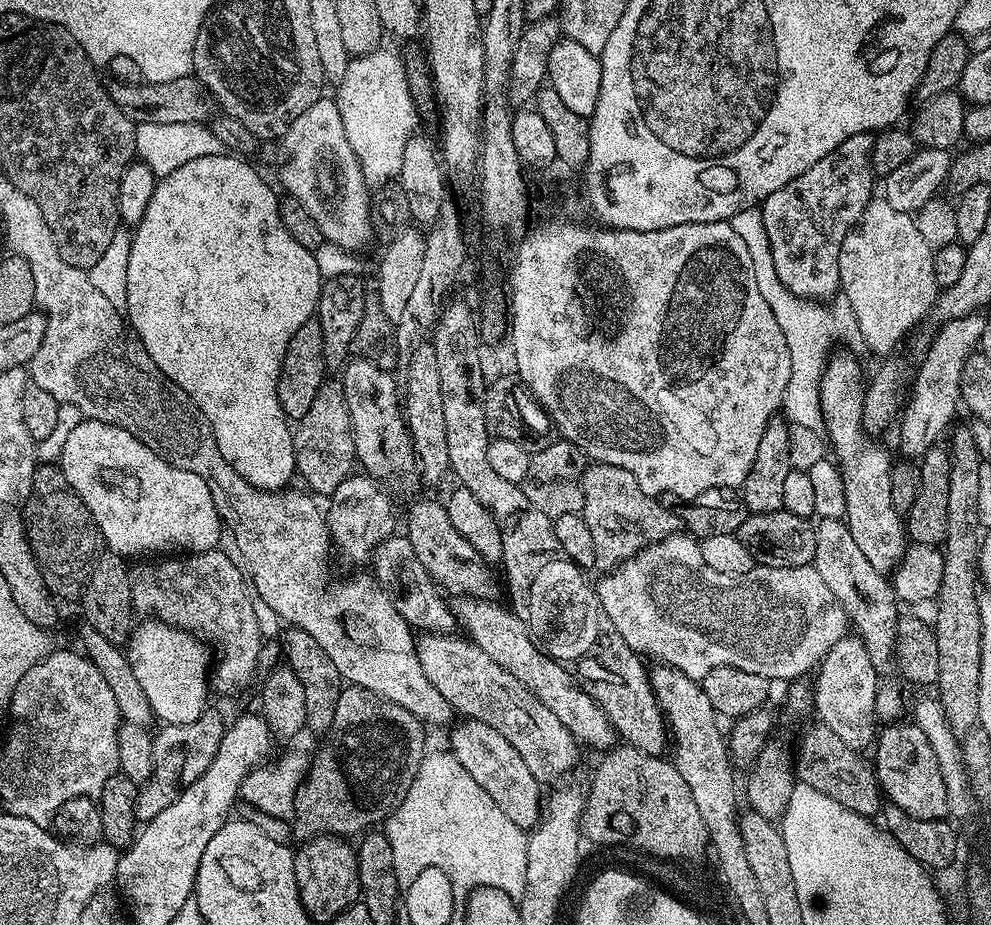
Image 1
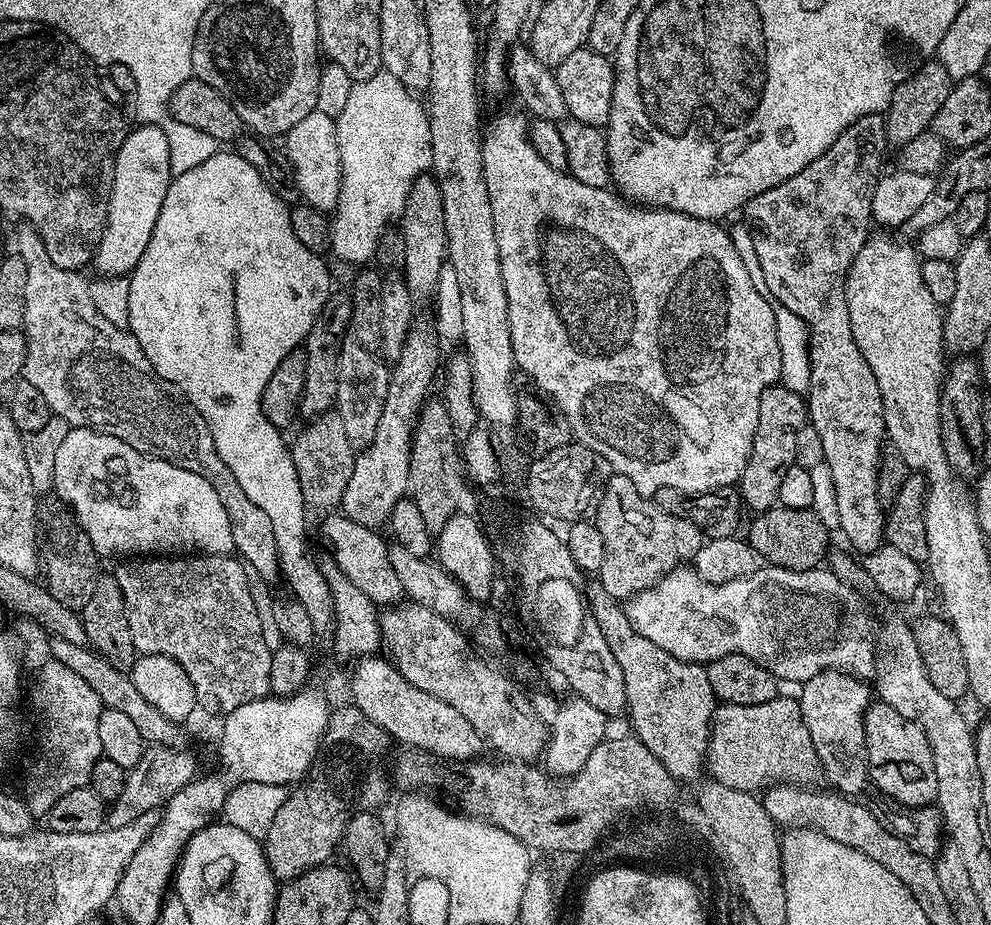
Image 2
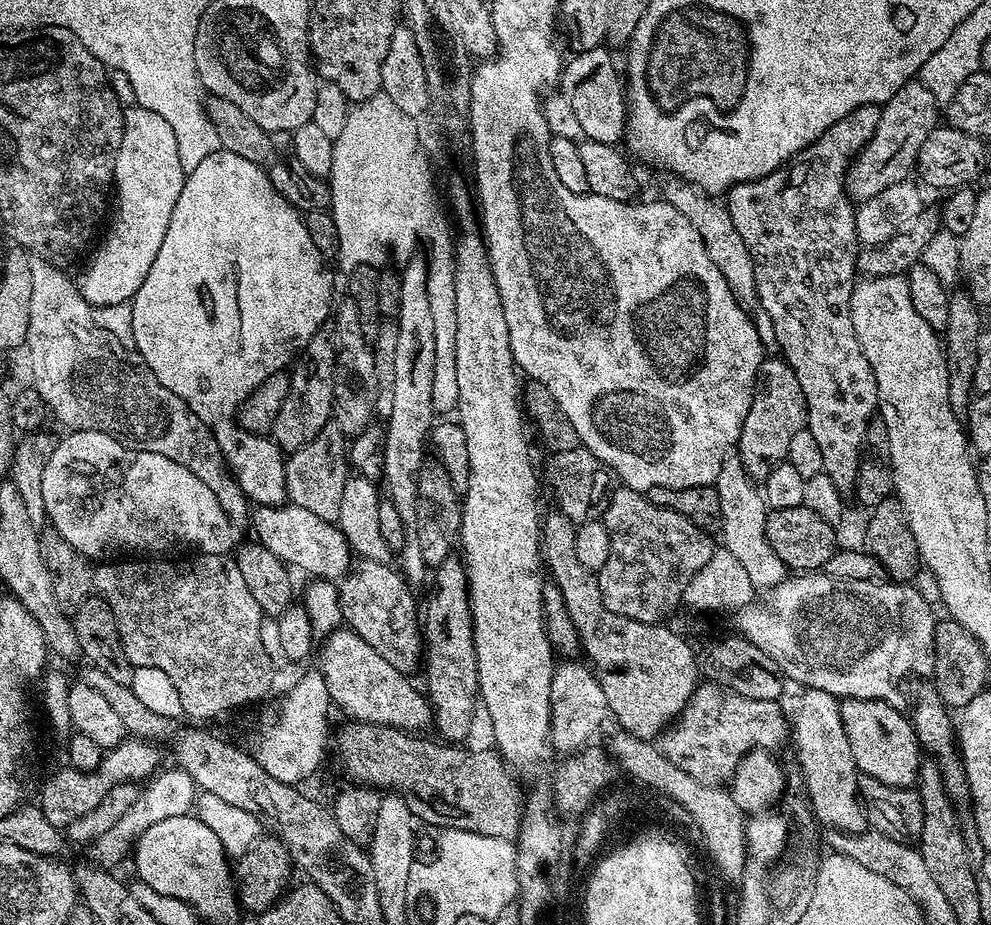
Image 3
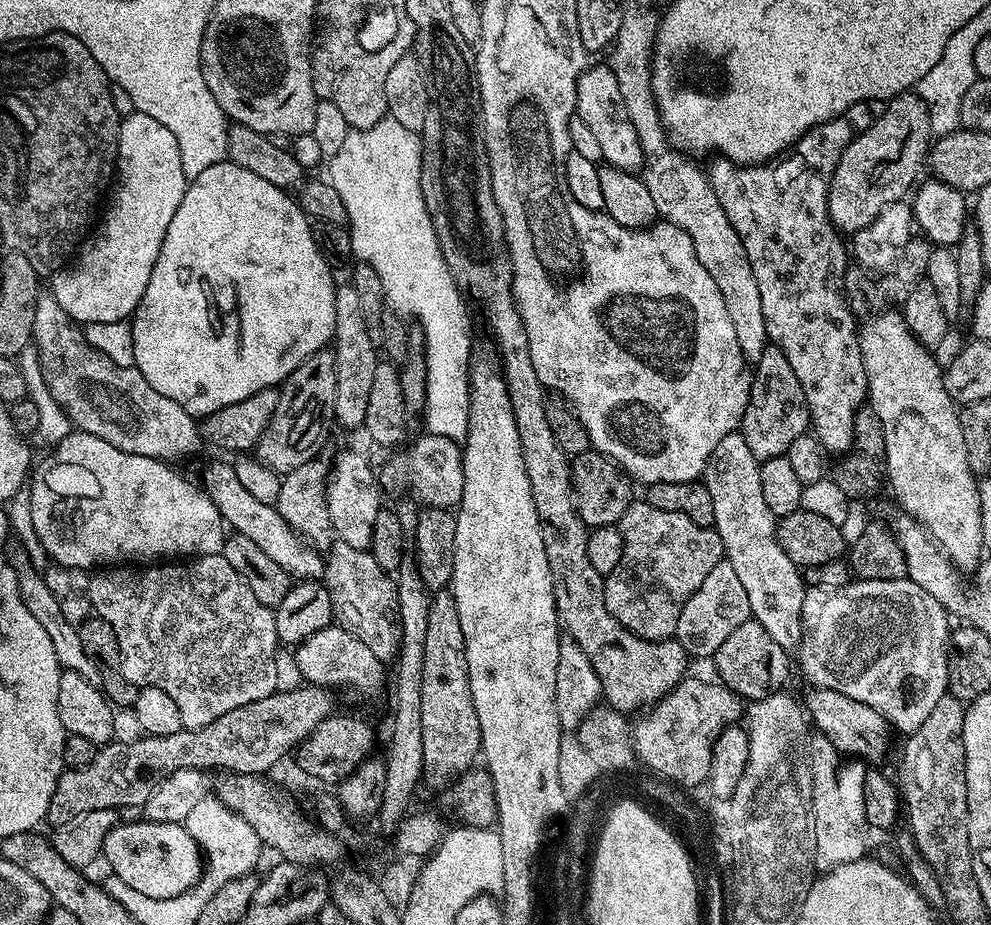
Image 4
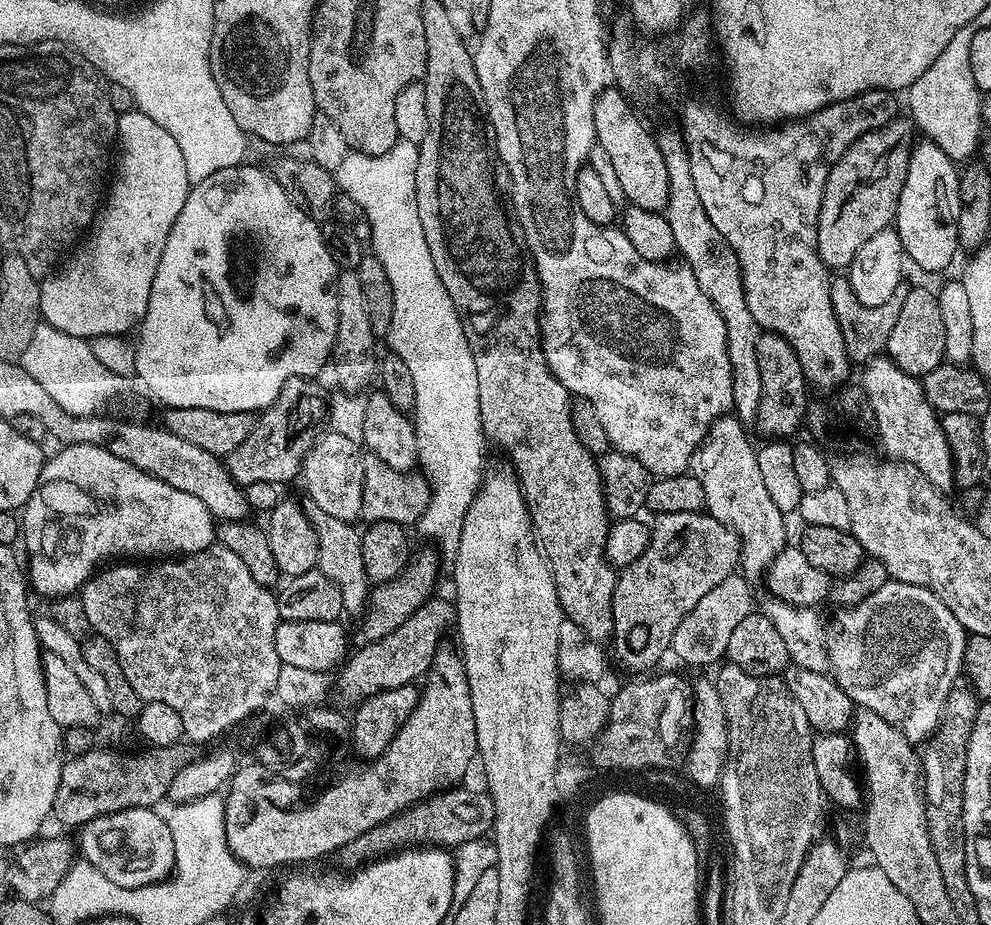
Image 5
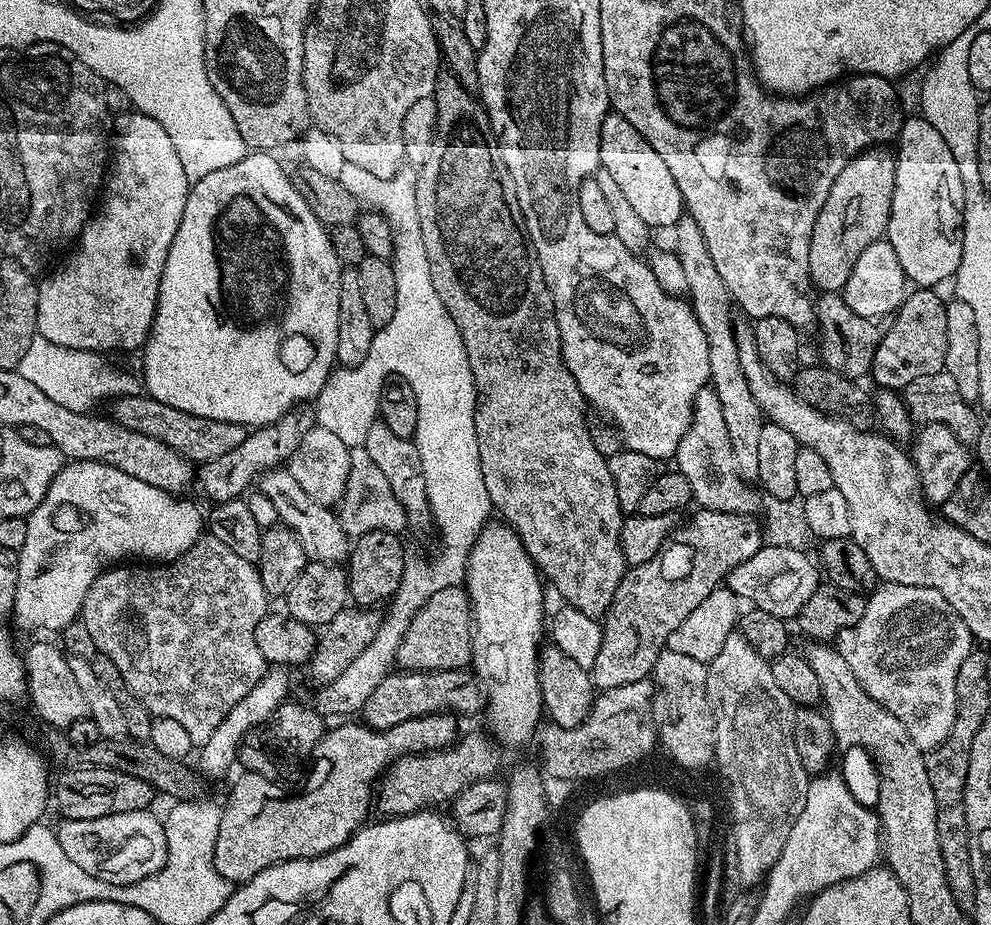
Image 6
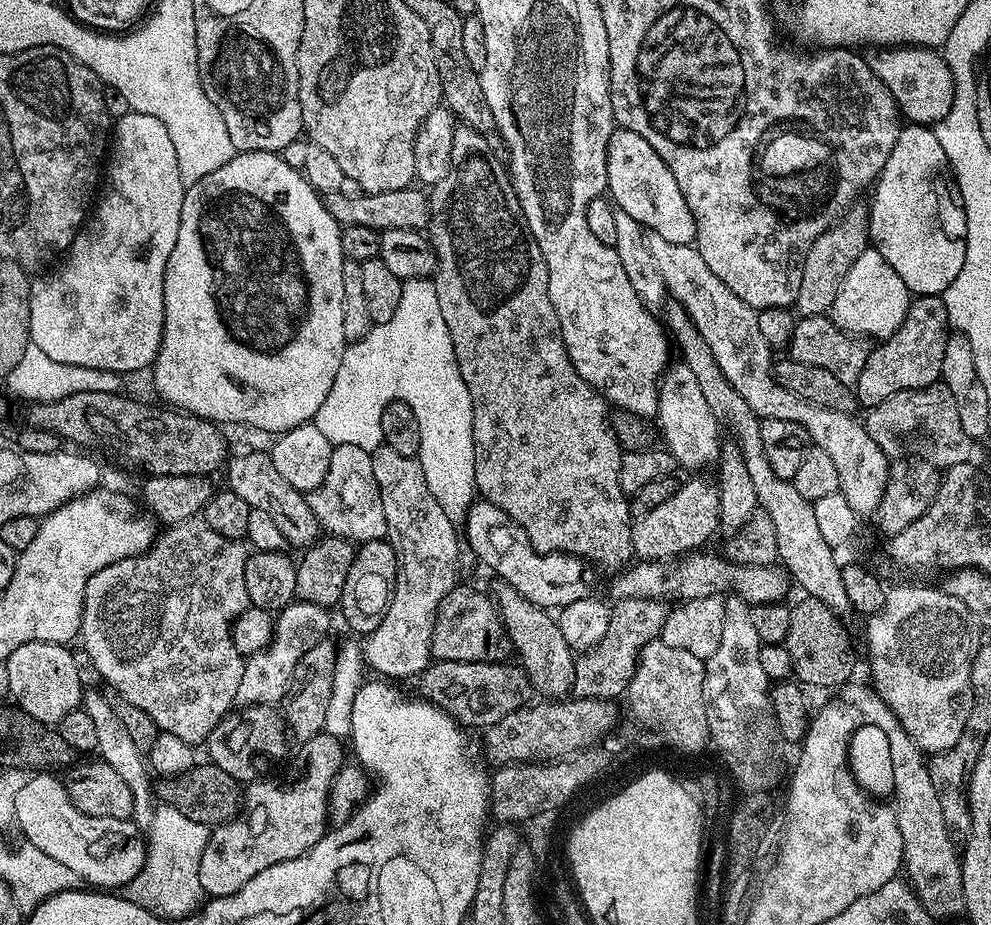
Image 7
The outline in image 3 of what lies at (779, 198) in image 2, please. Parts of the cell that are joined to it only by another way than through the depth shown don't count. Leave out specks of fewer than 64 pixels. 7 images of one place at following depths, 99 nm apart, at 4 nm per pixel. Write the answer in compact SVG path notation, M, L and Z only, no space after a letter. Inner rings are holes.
M867 104L858 106L846 118L834 122L823 132L817 140L812 141L799 157L771 172L769 176L763 176L760 180L747 180L744 184L736 184L728 189L726 193L726 207L730 218L734 222L734 230L742 234L746 242L746 250L750 250L750 258L754 262L754 282L756 283L756 298L759 307L764 307L768 320L772 323L772 332L780 343L782 358L794 370L798 378L798 386L802 386L802 394L806 398L808 407L808 423L806 427L814 439L818 441L818 447L822 453L822 466L828 477L838 486L838 490L845 494L851 493L856 487L856 479L860 473L860 457L868 438L868 423L877 415L880 399L878 398L878 382L874 378L874 370L870 370L870 362L866 362L866 354L862 354L862 346L858 346L858 338L854 334L854 322L850 318L850 298L852 289L858 280L856 271L856 253L858 241L856 238L856 208L848 195L848 189L844 187L844 180L848 177L848 166L853 159L860 155L860 152L874 138L874 132L878 126L881 105Z

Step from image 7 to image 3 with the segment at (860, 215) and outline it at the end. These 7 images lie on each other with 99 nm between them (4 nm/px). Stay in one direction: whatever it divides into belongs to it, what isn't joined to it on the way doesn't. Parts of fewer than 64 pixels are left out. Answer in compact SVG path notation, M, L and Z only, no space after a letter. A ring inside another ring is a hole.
M913 78L903 84L881 107L874 138L870 138L860 155L848 166L844 187L848 189L849 197L853 201L863 202L882 194L886 186L909 179L916 172L916 159L918 150L922 150L922 142L930 138L941 120L941 105L936 103L934 94L930 94L919 79Z

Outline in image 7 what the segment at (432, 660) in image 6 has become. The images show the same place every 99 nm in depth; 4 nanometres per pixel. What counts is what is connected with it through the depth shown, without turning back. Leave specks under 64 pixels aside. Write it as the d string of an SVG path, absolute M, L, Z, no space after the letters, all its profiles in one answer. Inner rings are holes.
M464 582L442 598L432 627L432 655L436 660L450 662L478 662L489 659L492 647L502 640L502 625L493 597Z

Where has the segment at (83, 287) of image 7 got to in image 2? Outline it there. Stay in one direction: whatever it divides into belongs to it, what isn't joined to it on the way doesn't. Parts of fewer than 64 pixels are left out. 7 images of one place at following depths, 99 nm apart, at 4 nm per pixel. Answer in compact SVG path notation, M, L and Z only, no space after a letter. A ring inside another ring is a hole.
M141 123L139 127L129 131L116 155L108 221L94 257L94 268L104 278L128 276L136 269L142 254L146 254L146 246L150 246L150 234L154 234L154 224L162 214L162 202L166 202L166 190L173 178L166 134L157 124Z

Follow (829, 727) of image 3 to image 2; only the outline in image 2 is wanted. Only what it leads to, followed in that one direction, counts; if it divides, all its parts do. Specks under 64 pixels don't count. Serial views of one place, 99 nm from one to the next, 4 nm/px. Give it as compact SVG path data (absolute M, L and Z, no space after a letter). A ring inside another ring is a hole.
M828 669L806 680L798 694L800 713L818 754L821 773L833 789L845 796L858 796L868 784L868 764L865 758L865 710L872 694L865 681L839 669Z

